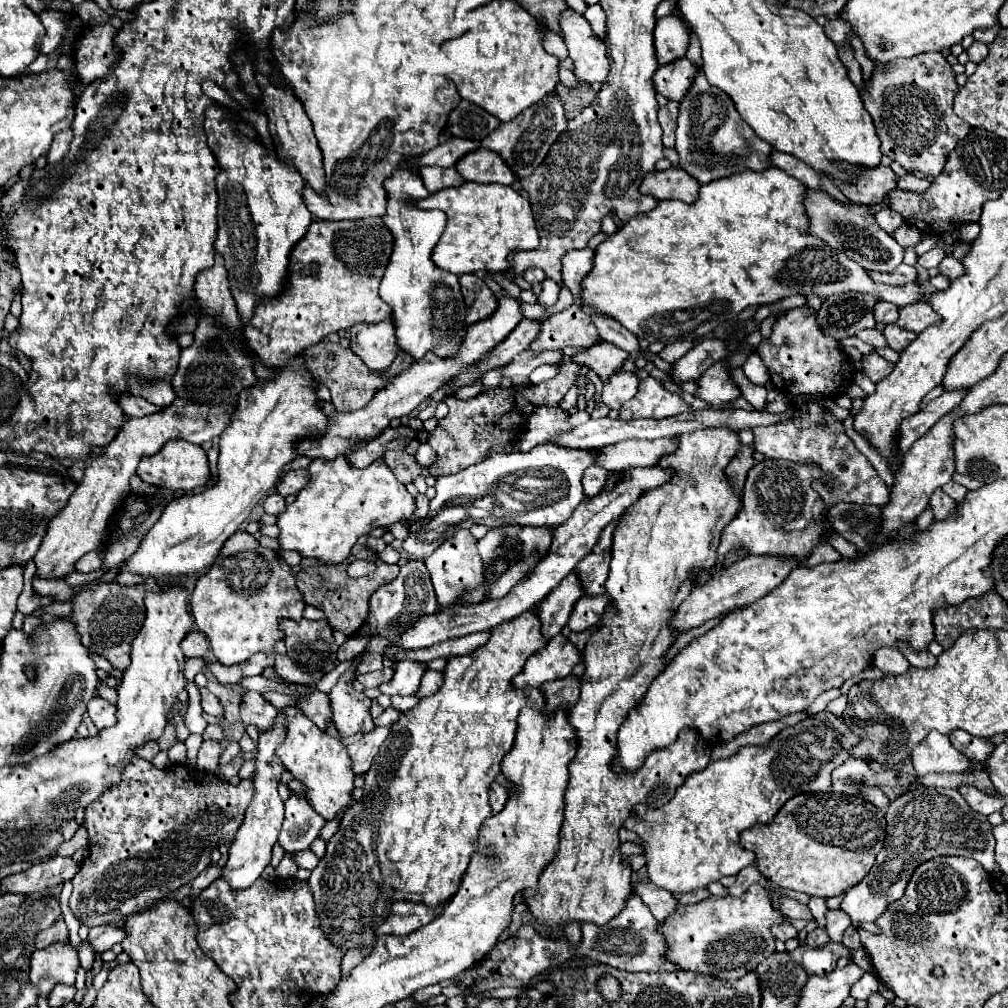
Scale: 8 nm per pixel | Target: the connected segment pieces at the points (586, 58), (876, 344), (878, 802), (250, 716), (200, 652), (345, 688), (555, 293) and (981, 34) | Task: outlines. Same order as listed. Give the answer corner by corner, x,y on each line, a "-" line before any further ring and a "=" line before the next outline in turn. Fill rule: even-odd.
567,10
561,18
561,30
569,58
575,62
575,76
587,84
605,82
605,42
593,34
589,22
581,14
=
861,330
859,334
857,334
857,338
861,338
863,342
867,342
869,346
873,346
875,350
879,350
879,348
887,348
887,340
885,340
885,336
879,332
879,330
=
867,788
865,792
863,792
863,798
867,800
867,802
871,802
873,806
877,806
877,808
887,808
889,806
889,798
885,796
885,792
883,790
879,790
879,788
=
245,692
241,702
241,720
247,726
255,726
259,732
269,732
275,726
277,708
269,704
259,692
=
193,630
193,632
189,632
185,638
183,638
183,642
181,642
181,650
183,650
183,654
189,658
189,656
205,656
207,654
207,650
209,650
209,644
207,644
207,638
205,638
205,634
201,634
201,632
197,632
197,630
=
355,664
339,678
333,692
329,694
333,724
341,736
353,736
357,732
367,732
373,728
373,720
369,714
371,700
361,692
349,688
349,680
353,680
-
341,686
341,688
337,688
=
547,278
541,286
543,286
543,292
539,294
537,302
539,302
541,306
553,306
553,304
557,302
557,298
559,298
561,286
559,286
555,280
551,280
551,278
=
997,24
993,30
975,30
975,32
973,32
973,38
975,38
975,40
981,40
981,42
985,42
985,44
991,44
991,42
995,40
995,36
999,34
999,30
1001,30
999,24

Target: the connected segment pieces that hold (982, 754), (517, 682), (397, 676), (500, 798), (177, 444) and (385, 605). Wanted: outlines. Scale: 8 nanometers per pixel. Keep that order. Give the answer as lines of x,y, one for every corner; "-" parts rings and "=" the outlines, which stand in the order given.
953,730
949,734
949,740
961,754
971,758
973,762
985,762
991,756
991,752
995,750
995,744
989,738
973,736
965,730
=
557,634
541,650
529,656
525,668
513,678
513,686
541,688
545,682
569,676
579,660
581,654
577,648
563,634
=
409,660
397,662
391,682
381,684
379,690
381,690
381,694
387,694
387,696
397,696
397,694
413,696
419,690
423,672
425,672
425,664
421,664
421,662
409,662
=
493,782
490,789
493,791
489,792
489,802
491,802
493,814
499,814
499,812
503,810
503,806
505,806
505,802
507,802
509,798
509,792
505,787
501,786
497,782
=
179,438
177,440
169,440
157,454
141,458
137,474
149,484
163,486
163,488
169,488
173,492
177,492
177,490
191,492
191,490
195,490
199,486
205,486
209,476
211,476
209,474
209,464
207,464
207,452
201,446
185,442
185,440
179,440
=
409,560
391,584
379,588
375,594
371,594
367,620
363,622
363,626
355,634
357,636
367,636
367,638
373,638
373,636
389,638
389,642
393,644
419,618
423,618
423,616
427,616
435,610
437,610
437,596
433,592
433,584
431,584
431,578
427,574
427,568
425,568
423,560

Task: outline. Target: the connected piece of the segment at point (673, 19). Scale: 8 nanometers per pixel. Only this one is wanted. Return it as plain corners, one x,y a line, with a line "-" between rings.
669,14
657,20
655,24
655,54
657,62
669,64
677,58
683,58
689,46
689,28
679,20
679,16

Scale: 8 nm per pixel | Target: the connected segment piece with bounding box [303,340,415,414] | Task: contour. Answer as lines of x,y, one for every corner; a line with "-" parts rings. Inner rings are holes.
321,340
319,344
307,348
305,352
305,358
307,358
307,368
311,370
311,374
321,382
325,384
329,390
331,390
331,402
333,406
337,406
337,410
341,414
347,414
347,412
355,412
363,406
367,406
367,402
389,382
389,378
405,372
409,366
415,364
415,358
411,358
409,354
405,352
399,352
397,358
393,360
393,364
385,370
385,372
371,372
359,358
357,354
353,354
351,350
343,350
341,344
331,344
329,340

